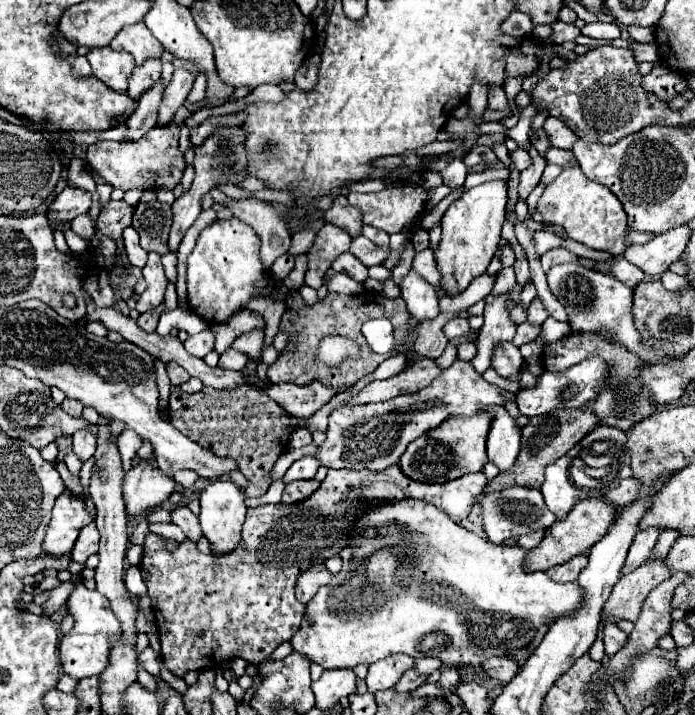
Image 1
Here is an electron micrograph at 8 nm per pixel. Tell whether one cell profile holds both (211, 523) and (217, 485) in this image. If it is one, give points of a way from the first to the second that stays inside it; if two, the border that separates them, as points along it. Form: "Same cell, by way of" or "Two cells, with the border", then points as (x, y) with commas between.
Same cell, by way of (210, 504)

